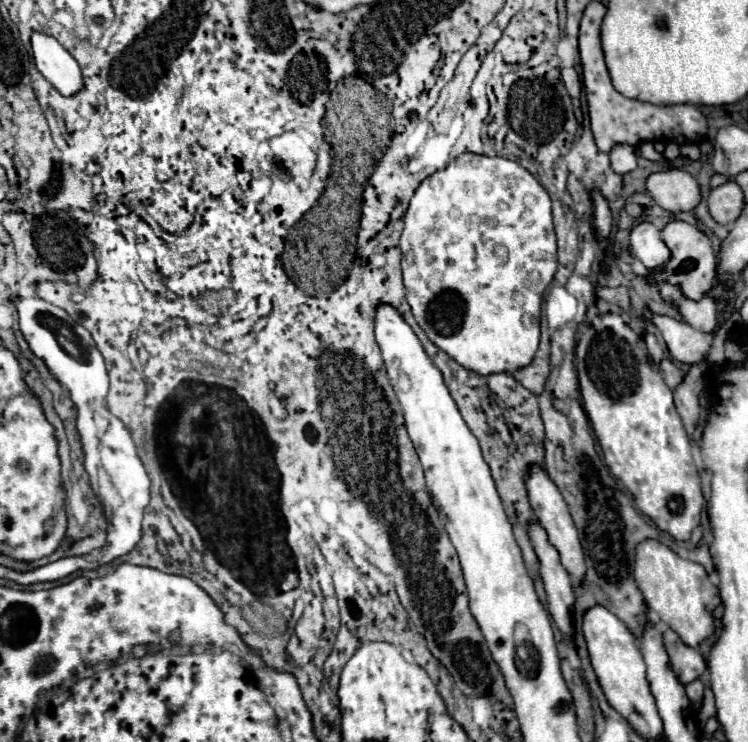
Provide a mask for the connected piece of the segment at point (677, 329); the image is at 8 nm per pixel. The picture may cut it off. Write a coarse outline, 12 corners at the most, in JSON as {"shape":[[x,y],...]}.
{"shape":[[652,314],[672,358],[698,364],[708,356],[712,334],[682,320]]}

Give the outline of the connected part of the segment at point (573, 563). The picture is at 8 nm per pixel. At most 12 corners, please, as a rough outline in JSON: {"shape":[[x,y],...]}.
{"shape":[[544,468],[526,480],[530,504],[560,562],[582,580],[586,564],[562,494]]}

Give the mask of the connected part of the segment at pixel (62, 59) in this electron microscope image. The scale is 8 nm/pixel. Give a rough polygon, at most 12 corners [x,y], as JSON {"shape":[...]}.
{"shape":[[34,32],[36,68],[62,96],[84,88],[78,62]]}

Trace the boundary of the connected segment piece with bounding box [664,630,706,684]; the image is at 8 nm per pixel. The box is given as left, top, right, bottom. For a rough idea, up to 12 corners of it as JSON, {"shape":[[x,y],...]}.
{"shape":[[674,630],[664,632],[670,668],[678,682],[690,684],[706,670],[696,648]]}

